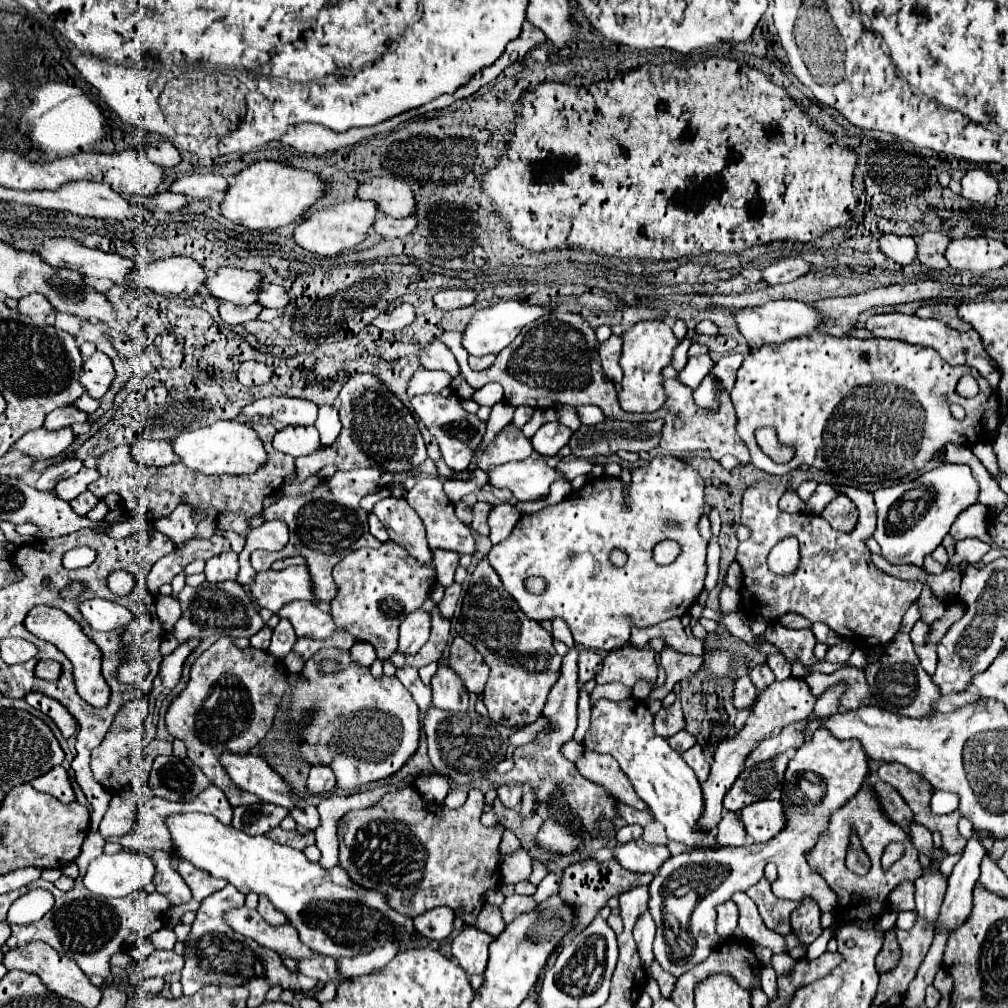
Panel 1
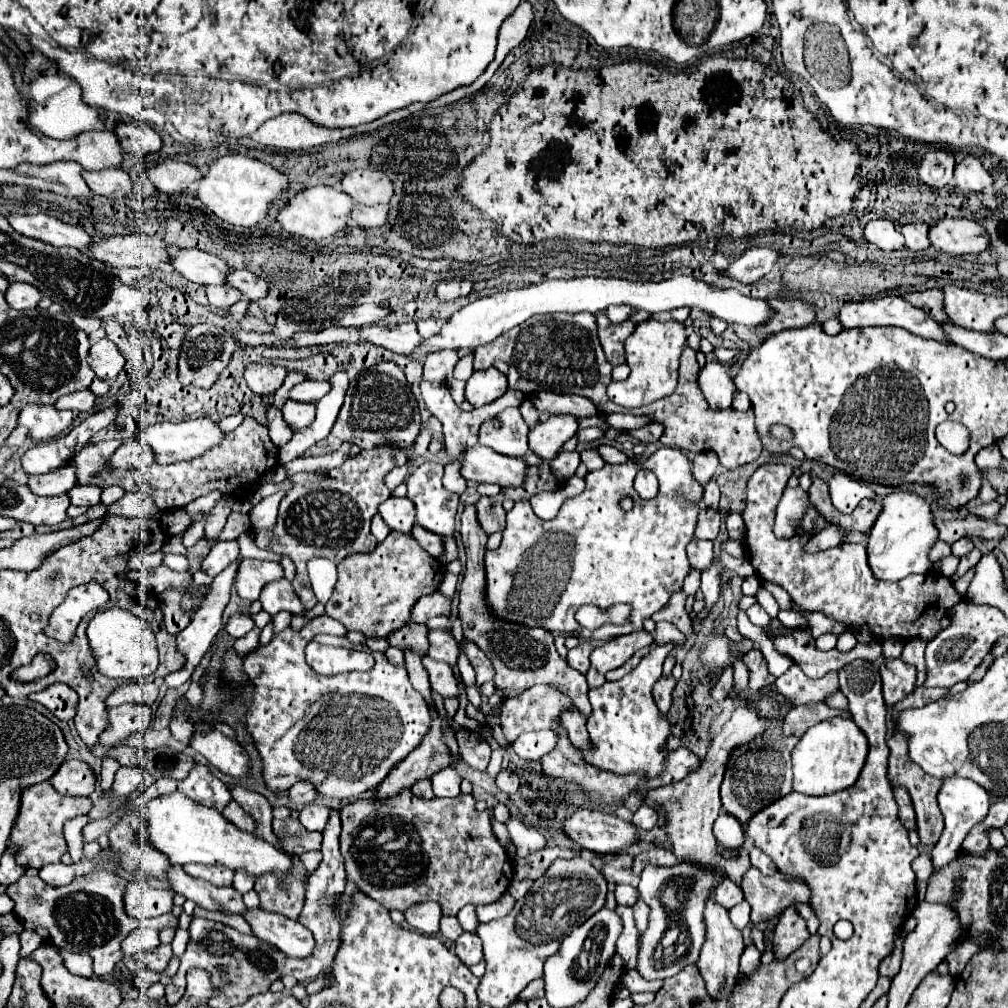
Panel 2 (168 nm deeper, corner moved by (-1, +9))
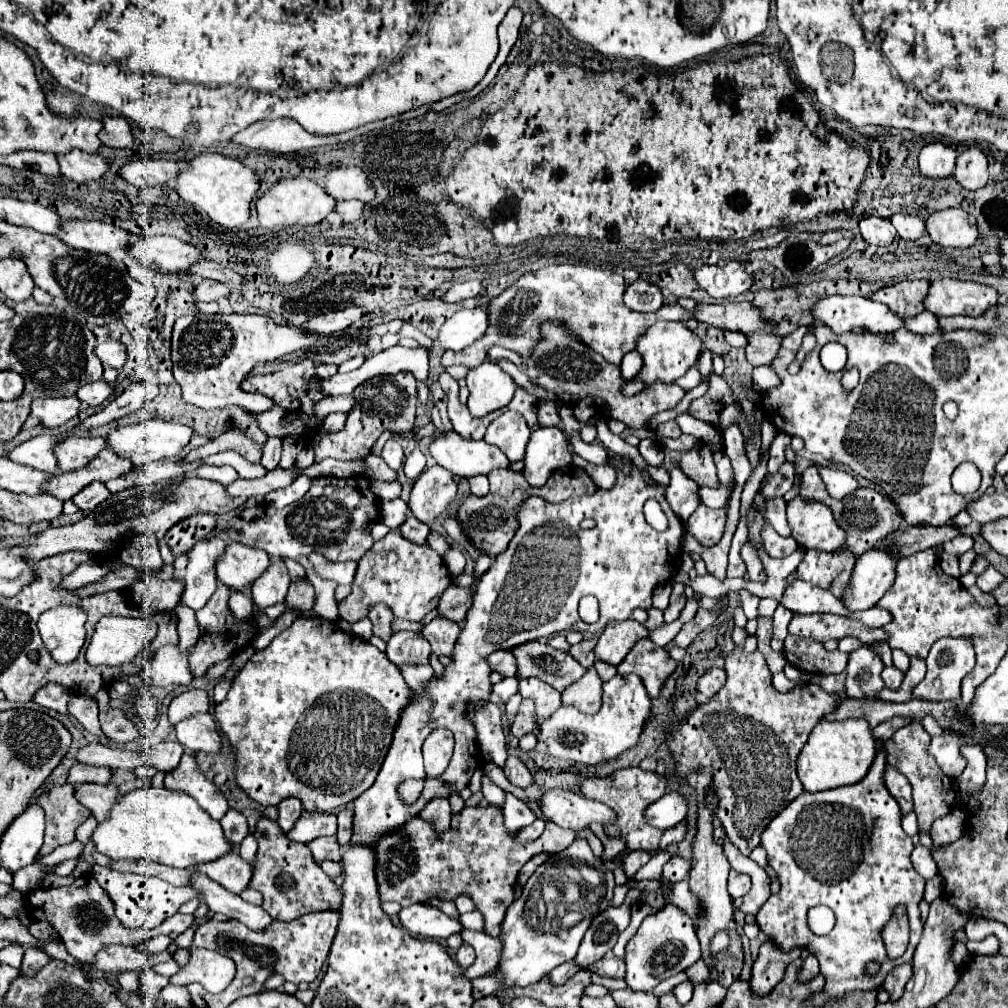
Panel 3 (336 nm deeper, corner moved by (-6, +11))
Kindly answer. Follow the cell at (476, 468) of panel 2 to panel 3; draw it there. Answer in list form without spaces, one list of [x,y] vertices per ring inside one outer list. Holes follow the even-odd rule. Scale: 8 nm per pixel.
[[[454,430],[444,436],[436,436],[430,444],[434,460],[460,478],[472,478],[478,474],[488,476],[492,470],[508,468],[506,454],[484,440],[466,440]]]

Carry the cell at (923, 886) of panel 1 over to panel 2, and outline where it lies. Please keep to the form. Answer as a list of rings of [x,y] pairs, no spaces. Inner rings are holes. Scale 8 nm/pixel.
[[[951,776],[943,782],[943,788],[939,792],[939,808],[945,816],[945,830],[941,834],[941,840],[935,844],[931,856],[933,856],[933,866],[941,868],[945,864],[949,864],[951,860],[957,858],[959,850],[961,850],[961,842],[967,836],[967,832],[985,818],[987,810],[989,810],[989,792],[983,790],[979,784],[975,784],[969,778],[961,778],[961,776]]]

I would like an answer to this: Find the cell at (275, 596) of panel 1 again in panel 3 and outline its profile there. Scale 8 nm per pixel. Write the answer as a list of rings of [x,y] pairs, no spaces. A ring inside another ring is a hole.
[[[232,542],[216,564],[216,574],[218,580],[232,590],[248,592],[252,582],[256,582],[256,578],[260,578],[268,570],[268,566],[270,556],[264,554],[264,550]]]

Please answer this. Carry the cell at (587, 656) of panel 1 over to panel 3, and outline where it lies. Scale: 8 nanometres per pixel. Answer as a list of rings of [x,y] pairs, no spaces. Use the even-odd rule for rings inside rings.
[[[588,638],[576,646],[570,646],[570,654],[588,670],[590,666],[594,666],[594,646],[596,646],[596,638]]]

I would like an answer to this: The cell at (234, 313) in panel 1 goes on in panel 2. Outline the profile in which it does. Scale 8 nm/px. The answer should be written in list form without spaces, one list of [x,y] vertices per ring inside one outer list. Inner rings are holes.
[[[207,286],[205,294],[207,294],[209,304],[215,308],[221,308],[221,310],[233,306],[241,298],[241,292],[235,288],[229,288],[229,286]]]

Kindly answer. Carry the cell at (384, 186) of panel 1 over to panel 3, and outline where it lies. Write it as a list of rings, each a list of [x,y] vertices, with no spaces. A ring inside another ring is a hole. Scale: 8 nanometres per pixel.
[[[342,166],[326,176],[326,192],[338,200],[374,200],[374,184],[358,166]]]

